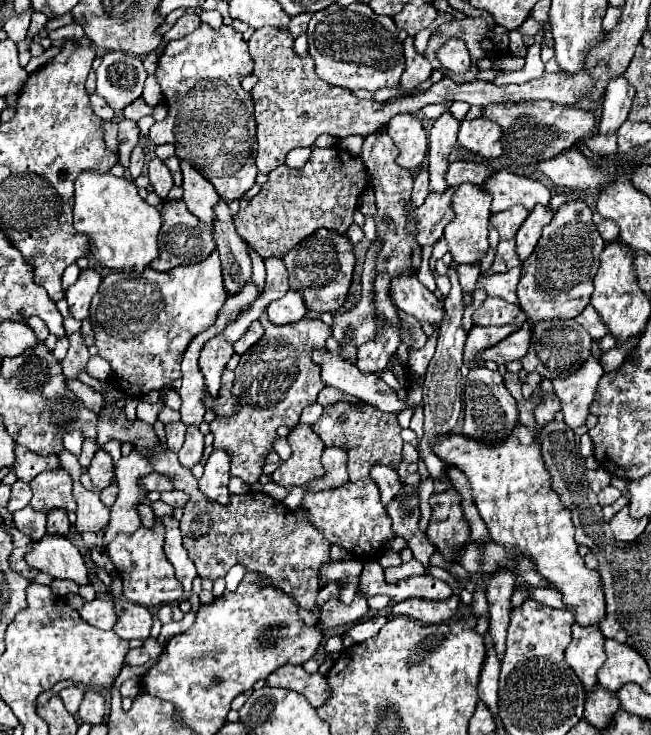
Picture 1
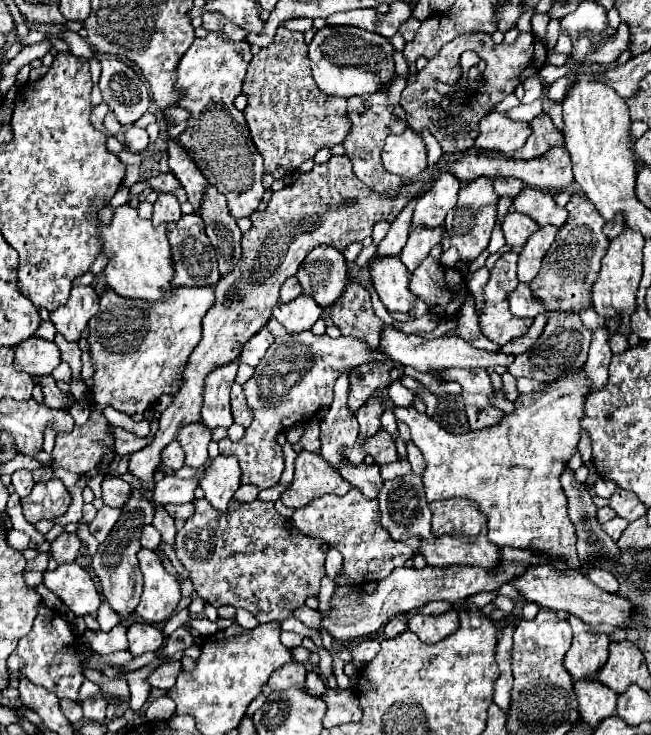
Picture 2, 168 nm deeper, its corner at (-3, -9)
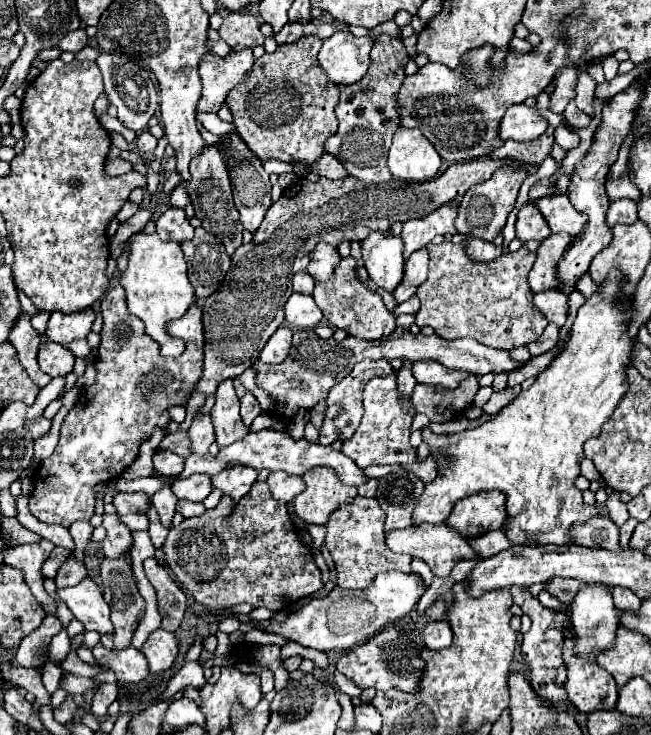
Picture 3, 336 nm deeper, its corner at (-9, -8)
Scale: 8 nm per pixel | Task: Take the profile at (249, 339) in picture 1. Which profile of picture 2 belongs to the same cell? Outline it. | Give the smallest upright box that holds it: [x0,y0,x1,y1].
[239,327,273,367]

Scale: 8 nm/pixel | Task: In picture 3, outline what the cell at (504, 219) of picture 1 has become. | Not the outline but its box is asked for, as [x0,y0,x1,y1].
[517,202,551,244]

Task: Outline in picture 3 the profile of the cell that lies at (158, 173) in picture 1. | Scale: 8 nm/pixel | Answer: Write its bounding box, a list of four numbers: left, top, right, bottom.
[157,208,193,244]

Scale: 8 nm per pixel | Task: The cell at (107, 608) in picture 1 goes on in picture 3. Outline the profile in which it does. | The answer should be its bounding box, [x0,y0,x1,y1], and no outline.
[91,644,149,684]

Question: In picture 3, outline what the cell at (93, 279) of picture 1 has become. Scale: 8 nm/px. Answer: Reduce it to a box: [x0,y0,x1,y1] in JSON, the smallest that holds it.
[45,308,95,346]

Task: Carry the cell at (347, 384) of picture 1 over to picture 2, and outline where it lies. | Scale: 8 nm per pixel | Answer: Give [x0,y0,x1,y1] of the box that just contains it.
[393,371,589,571]

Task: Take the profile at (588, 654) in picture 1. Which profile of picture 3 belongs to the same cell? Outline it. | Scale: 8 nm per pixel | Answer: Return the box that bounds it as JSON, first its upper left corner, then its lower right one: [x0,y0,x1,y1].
[571,584,619,654]

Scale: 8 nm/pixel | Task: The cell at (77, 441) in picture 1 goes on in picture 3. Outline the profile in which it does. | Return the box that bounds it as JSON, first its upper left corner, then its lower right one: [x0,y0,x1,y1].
[29,286,203,528]

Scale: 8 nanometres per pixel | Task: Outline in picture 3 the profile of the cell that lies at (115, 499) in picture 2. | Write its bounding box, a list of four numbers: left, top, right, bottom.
[113,492,149,514]

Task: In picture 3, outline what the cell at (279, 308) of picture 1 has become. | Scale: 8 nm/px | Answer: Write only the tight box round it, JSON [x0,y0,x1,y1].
[285,294,323,330]

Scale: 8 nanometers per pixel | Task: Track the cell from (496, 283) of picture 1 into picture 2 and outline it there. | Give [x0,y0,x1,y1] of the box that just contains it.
[509,283,545,317]

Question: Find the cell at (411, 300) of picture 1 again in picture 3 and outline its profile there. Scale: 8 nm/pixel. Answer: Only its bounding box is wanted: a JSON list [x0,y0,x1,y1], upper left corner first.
[361,230,403,292]

